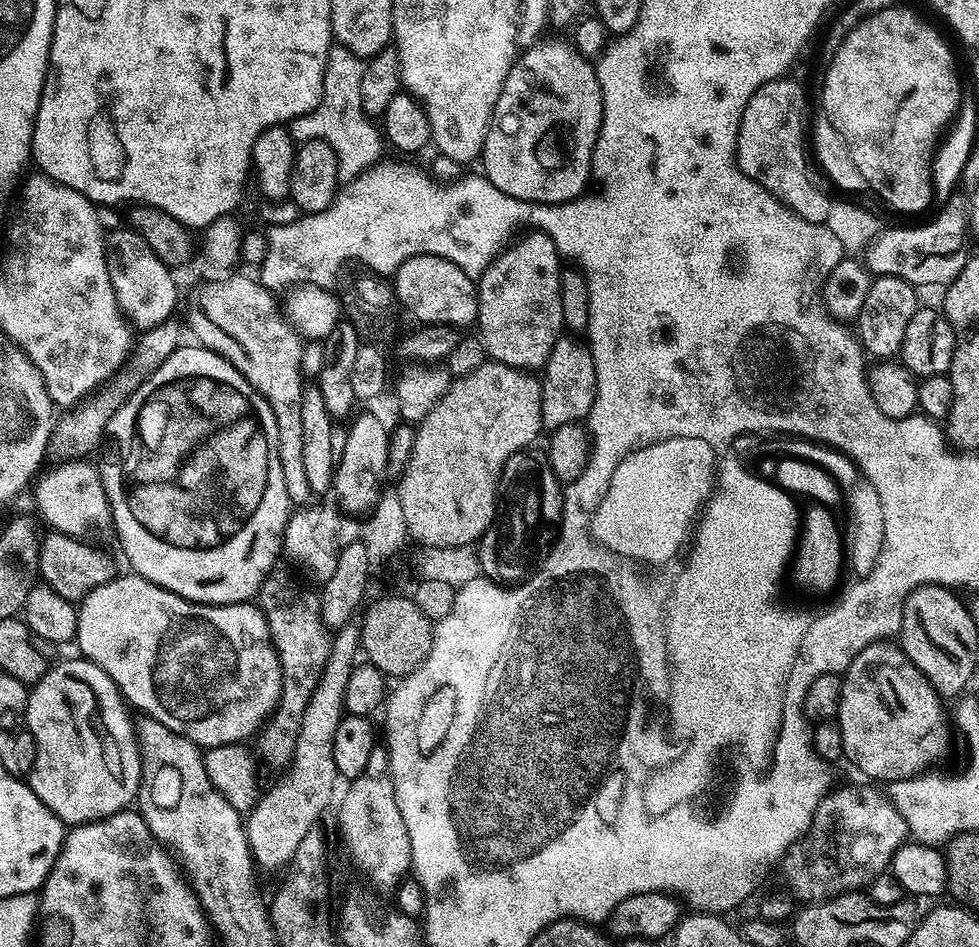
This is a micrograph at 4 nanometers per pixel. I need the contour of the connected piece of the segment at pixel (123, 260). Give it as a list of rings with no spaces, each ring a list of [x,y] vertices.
[[[135,229],[118,230],[108,238],[108,269],[120,309],[137,329],[147,330],[173,317],[178,302],[178,286],[173,271],[146,244]]]

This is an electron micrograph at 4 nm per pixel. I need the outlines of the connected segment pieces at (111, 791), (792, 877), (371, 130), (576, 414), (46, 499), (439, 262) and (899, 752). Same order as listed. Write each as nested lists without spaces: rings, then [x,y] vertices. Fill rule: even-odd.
[[[83,658],[75,659],[64,660],[61,664],[53,663],[45,676],[37,684],[31,685],[26,713],[28,736],[36,750],[36,757],[32,763],[32,769],[28,771],[26,782],[31,786],[34,794],[38,794],[38,798],[42,798],[45,806],[66,826],[93,824],[96,820],[104,820],[107,816],[123,812],[131,805],[128,803],[131,800],[133,803],[140,794],[140,743],[136,740],[133,717],[128,717],[128,712],[130,713],[129,705],[126,703],[124,697],[120,695],[119,690],[116,689],[116,683],[106,674],[106,670],[94,666],[94,662],[90,662],[89,660]]]
[[[868,782],[848,784],[845,788],[833,787],[818,802],[814,818],[804,835],[793,840],[792,845],[782,857],[784,876],[791,895],[800,902],[827,900],[829,896],[838,896],[841,892],[854,892],[867,889],[876,876],[889,871],[894,854],[909,839],[909,830],[902,814],[895,808],[893,801],[879,792],[879,787]]]
[[[333,43],[328,51],[326,74],[324,75],[324,89],[322,102],[312,112],[302,114],[291,121],[290,131],[293,140],[325,140],[334,146],[338,153],[338,174],[341,181],[356,180],[369,168],[381,163],[380,156],[386,149],[386,141],[378,127],[377,121],[368,115],[362,106],[362,74],[365,61],[341,44]]]
[[[572,334],[561,335],[558,342],[554,342],[554,350],[550,350],[550,358],[542,369],[542,425],[551,430],[567,424],[578,424],[587,421],[590,410],[594,406],[596,397],[596,367],[592,352],[583,339]]]
[[[66,458],[57,461],[48,470],[43,469],[32,491],[34,504],[41,518],[51,531],[64,533],[76,539],[86,538],[90,532],[111,527],[112,512],[106,498],[105,487],[102,486],[99,469],[84,458]]]
[[[416,255],[402,262],[394,274],[394,291],[399,307],[414,314],[419,323],[443,324],[464,330],[476,321],[479,300],[477,283],[441,256]]]
[[[895,643],[870,645],[854,658],[854,662],[850,662],[840,682],[838,723],[846,760],[864,775],[861,777],[872,782],[893,782],[919,775],[933,765],[931,763],[943,752],[948,742],[948,732],[944,729],[944,708],[940,704],[943,704],[942,697]]]

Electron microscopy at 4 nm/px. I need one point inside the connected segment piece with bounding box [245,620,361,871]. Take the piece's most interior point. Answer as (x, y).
(284, 815)

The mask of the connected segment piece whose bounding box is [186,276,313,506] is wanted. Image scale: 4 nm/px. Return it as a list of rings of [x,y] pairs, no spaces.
[[[232,276],[229,280],[220,280],[217,284],[208,284],[196,296],[196,305],[188,312],[187,327],[196,335],[195,343],[202,348],[208,348],[214,354],[226,358],[250,386],[270,406],[274,414],[274,422],[278,426],[278,462],[282,462],[282,482],[286,482],[286,494],[293,505],[303,506],[309,503],[313,495],[306,482],[305,466],[302,463],[302,425],[301,407],[306,379],[300,371],[302,352],[305,341],[299,332],[292,327],[292,321],[276,305],[277,297],[269,292],[259,279],[248,276]]]

